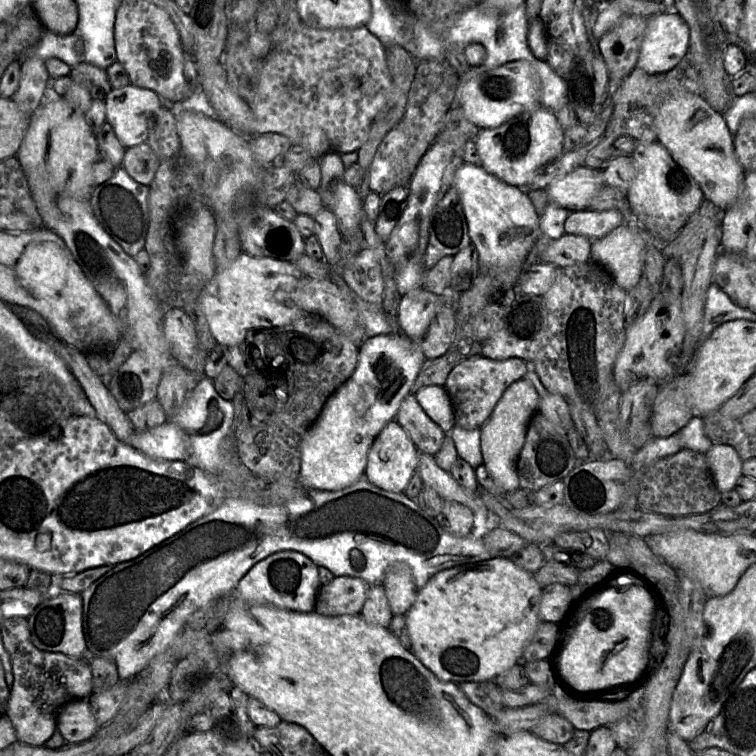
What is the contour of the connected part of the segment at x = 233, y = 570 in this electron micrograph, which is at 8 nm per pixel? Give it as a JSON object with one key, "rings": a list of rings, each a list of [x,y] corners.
{"rings":[[[362,475],[354,484],[343,488],[341,490],[336,490],[336,491],[322,491],[322,490],[305,490],[304,492],[302,492],[301,495],[296,496],[292,499],[289,499],[283,503],[262,503],[259,502],[255,499],[252,499],[250,497],[246,497],[246,496],[232,496],[232,497],[228,497],[218,508],[216,508],[214,511],[212,511],[211,513],[197,519],[196,521],[192,522],[191,524],[189,524],[187,527],[185,527],[183,530],[181,530],[180,532],[176,533],[175,535],[169,537],[168,539],[162,541],[161,543],[157,544],[156,546],[152,547],[151,549],[147,550],[146,552],[144,552],[143,554],[137,556],[136,558],[133,558],[131,560],[125,561],[125,562],[121,562],[117,565],[114,565],[110,568],[109,571],[107,571],[105,574],[103,574],[100,578],[98,578],[96,581],[94,581],[89,587],[87,587],[85,590],[83,590],[80,593],[80,596],[82,598],[82,630],[83,630],[83,636],[84,636],[84,640],[85,640],[85,644],[86,644],[86,649],[87,649],[87,655],[85,656],[85,660],[88,661],[89,657],[104,657],[104,658],[108,658],[111,659],[115,662],[116,667],[117,667],[117,671],[118,671],[118,675],[121,681],[129,681],[130,679],[132,679],[138,672],[140,672],[142,669],[144,669],[148,663],[157,655],[164,653],[165,651],[168,650],[169,647],[171,647],[171,653],[173,654],[174,658],[176,661],[180,661],[182,659],[184,659],[186,656],[188,656],[189,654],[195,654],[200,656],[202,659],[205,660],[206,664],[209,666],[210,669],[217,669],[220,666],[220,662],[219,662],[219,658],[216,655],[215,649],[213,648],[212,644],[211,644],[211,635],[209,634],[209,632],[207,630],[205,630],[205,628],[202,629],[193,629],[191,627],[188,626],[188,621],[190,620],[190,618],[192,617],[192,615],[194,615],[196,612],[203,610],[207,605],[209,605],[213,600],[220,598],[220,597],[226,597],[226,596],[231,596],[234,589],[236,588],[238,582],[246,575],[246,573],[259,561],[265,559],[266,557],[279,552],[279,551],[283,551],[283,550],[292,550],[292,551],[297,551],[300,552],[302,554],[304,554],[305,556],[307,556],[308,558],[310,558],[318,567],[322,566],[325,567],[327,569],[329,569],[333,575],[335,577],[339,577],[339,576],[350,576],[350,577],[357,577],[357,578],[361,578],[363,579],[369,586],[373,586],[375,584],[381,584],[383,577],[385,575],[385,572],[387,570],[387,568],[395,562],[404,562],[407,563],[412,571],[412,575],[417,587],[417,590],[419,591],[420,589],[422,589],[425,584],[428,582],[428,580],[434,576],[436,573],[448,569],[448,568],[452,568],[454,566],[458,566],[458,565],[462,565],[462,564],[469,564],[469,563],[475,563],[475,562],[479,562],[479,561],[484,561],[484,560],[489,560],[492,558],[492,555],[490,554],[490,552],[487,550],[487,548],[485,547],[482,537],[481,537],[481,533],[480,531],[474,531],[471,534],[464,536],[464,537],[456,537],[453,536],[452,534],[448,533],[447,531],[445,531],[437,522],[436,518],[428,515],[427,513],[425,513],[416,503],[416,501],[413,501],[411,499],[409,499],[404,493],[393,493],[393,492],[389,492],[386,490],[383,490],[381,488],[378,488],[377,486],[373,485],[372,483],[370,483],[368,481],[368,479]]]}

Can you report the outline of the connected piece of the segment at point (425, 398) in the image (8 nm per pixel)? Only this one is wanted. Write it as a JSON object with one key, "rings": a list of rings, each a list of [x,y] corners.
{"rings":[[[425,386],[418,390],[414,396],[428,417],[446,434],[450,433],[455,425],[455,418],[451,399],[445,387]]]}

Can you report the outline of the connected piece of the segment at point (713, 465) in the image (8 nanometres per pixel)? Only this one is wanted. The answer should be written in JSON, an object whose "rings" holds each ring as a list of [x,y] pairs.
{"rings":[[[714,444],[705,458],[717,489],[721,493],[734,489],[743,475],[743,461],[737,451],[729,445]]]}

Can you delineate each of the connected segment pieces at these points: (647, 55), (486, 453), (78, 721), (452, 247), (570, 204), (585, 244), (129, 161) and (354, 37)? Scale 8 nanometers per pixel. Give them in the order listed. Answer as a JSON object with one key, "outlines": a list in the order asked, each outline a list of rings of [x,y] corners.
{"outlines":[[[[665,11],[648,19],[636,68],[647,74],[671,71],[686,55],[690,29],[676,11]]],[[[526,378],[517,380],[504,391],[490,417],[480,429],[483,464],[505,494],[520,488],[517,459],[525,442],[528,424],[532,416],[539,411],[539,402],[540,396],[530,381]]],[[[77,699],[64,705],[58,712],[57,730],[67,745],[74,745],[93,738],[99,731],[88,700]]],[[[452,186],[437,203],[431,216],[425,269],[430,269],[445,256],[456,255],[471,243],[463,206]]],[[[581,166],[547,187],[549,203],[568,211],[587,210],[592,198],[605,186],[602,171]]],[[[563,234],[552,240],[541,256],[541,262],[568,267],[591,260],[592,240],[585,236]]],[[[143,144],[126,148],[121,167],[138,183],[150,186],[161,161],[150,145]]],[[[302,23],[295,31],[287,31],[261,60],[252,110],[253,135],[277,133],[286,136],[293,145],[303,147],[313,158],[321,158],[329,152],[343,154],[358,151],[367,141],[375,117],[386,105],[393,90],[386,48],[367,26],[319,29]]]]}

